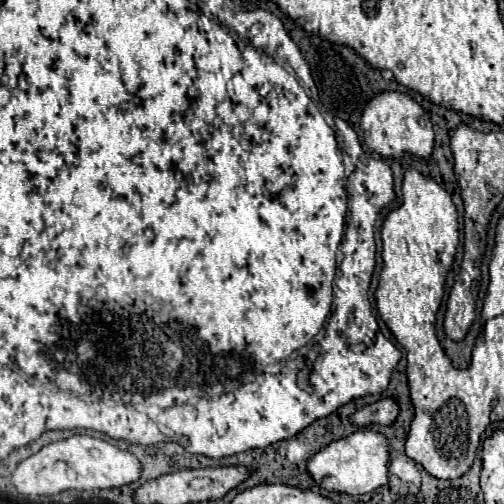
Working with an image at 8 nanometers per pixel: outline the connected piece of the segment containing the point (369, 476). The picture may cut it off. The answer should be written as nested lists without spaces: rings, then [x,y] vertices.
[[[362,428],[356,434],[330,442],[324,450],[310,456],[306,462],[306,470],[310,478],[328,492],[342,492],[350,496],[366,494],[388,482],[388,462],[390,462],[388,448],[390,446],[386,436],[382,436],[380,432]]]

